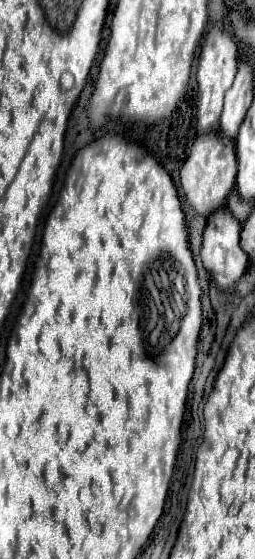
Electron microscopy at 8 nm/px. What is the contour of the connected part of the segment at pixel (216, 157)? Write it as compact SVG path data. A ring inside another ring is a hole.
M220 131L198 135L194 145L190 147L186 163L180 169L180 181L186 201L198 213L198 217L206 219L208 213L212 213L216 207L222 207L226 203L226 197L234 187L234 179L236 179L234 141L226 139Z

